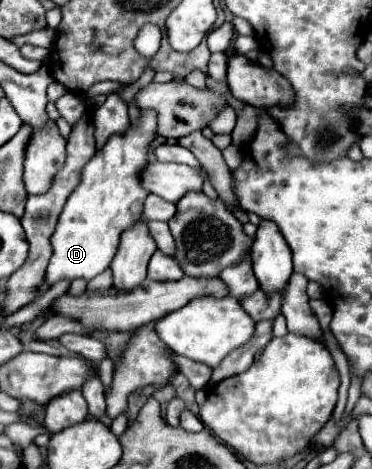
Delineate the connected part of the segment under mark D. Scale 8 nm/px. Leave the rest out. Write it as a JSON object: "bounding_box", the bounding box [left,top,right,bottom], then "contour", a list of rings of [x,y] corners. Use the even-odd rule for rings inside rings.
{"bounding_box":[46,112,156,284],"contour":[[[142,112],[140,124],[126,134],[114,134],[86,164],[80,186],[70,194],[52,236],[52,258],[46,268],[48,284],[60,280],[92,280],[102,274],[116,256],[120,234],[142,218],[148,192],[140,184],[140,170],[148,164],[148,146],[156,136],[156,114]]]}

